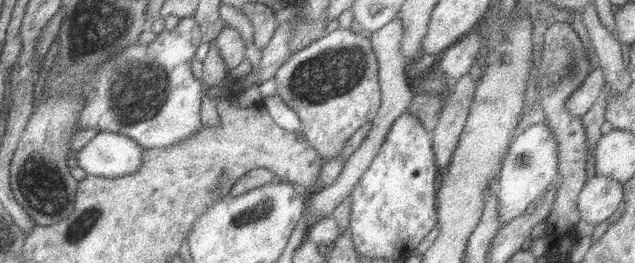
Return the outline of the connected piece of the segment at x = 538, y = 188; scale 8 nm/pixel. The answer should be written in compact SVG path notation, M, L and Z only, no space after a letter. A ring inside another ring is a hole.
M545 123L527 127L525 131L521 131L513 137L507 153L503 155L499 175L497 175L499 181L497 181L495 199L499 201L501 227L505 223L509 223L511 219L523 215L523 211L529 205L533 205L533 201L539 199L545 193L545 189L551 187L551 183L557 181L557 171L559 171L557 155L559 155L557 139L555 139L555 135L551 135L551 131L545 127Z

